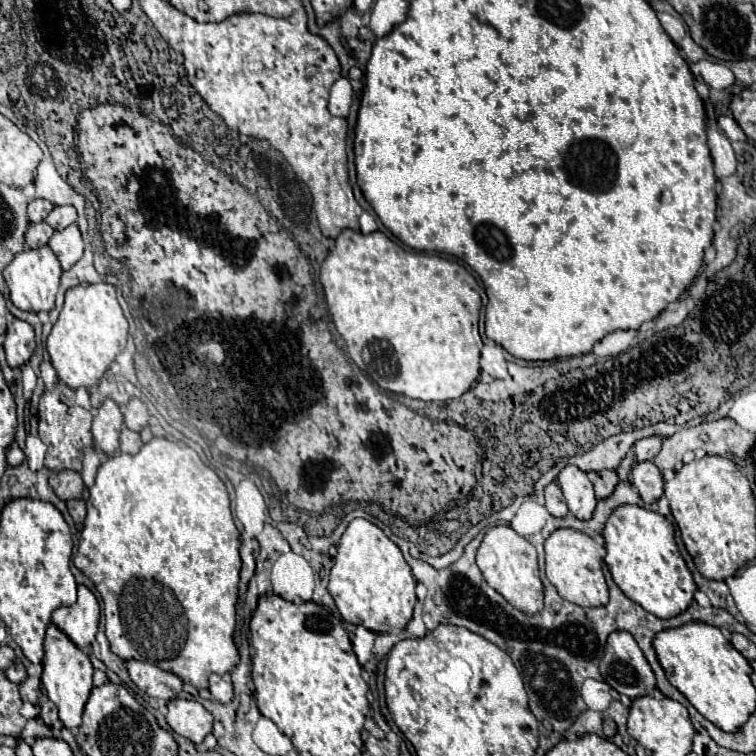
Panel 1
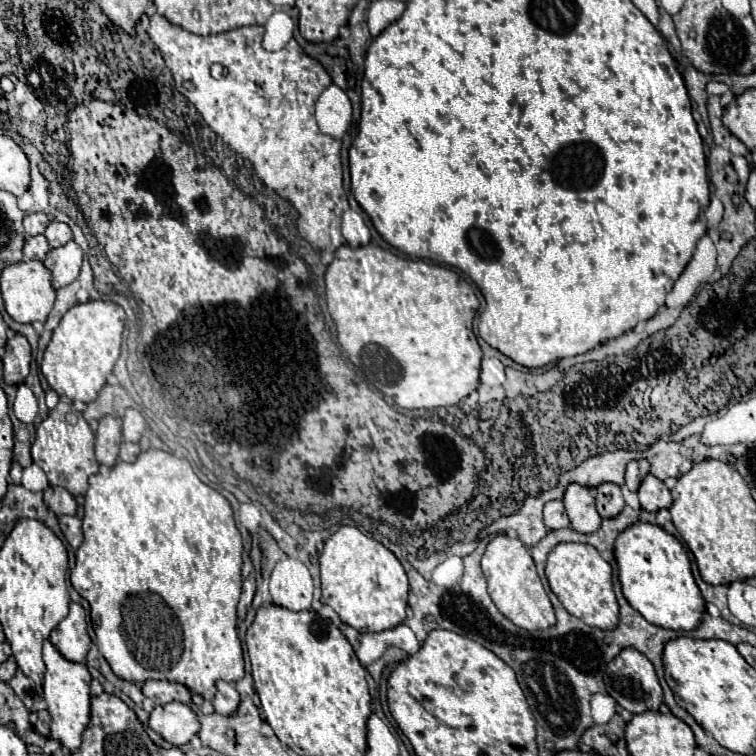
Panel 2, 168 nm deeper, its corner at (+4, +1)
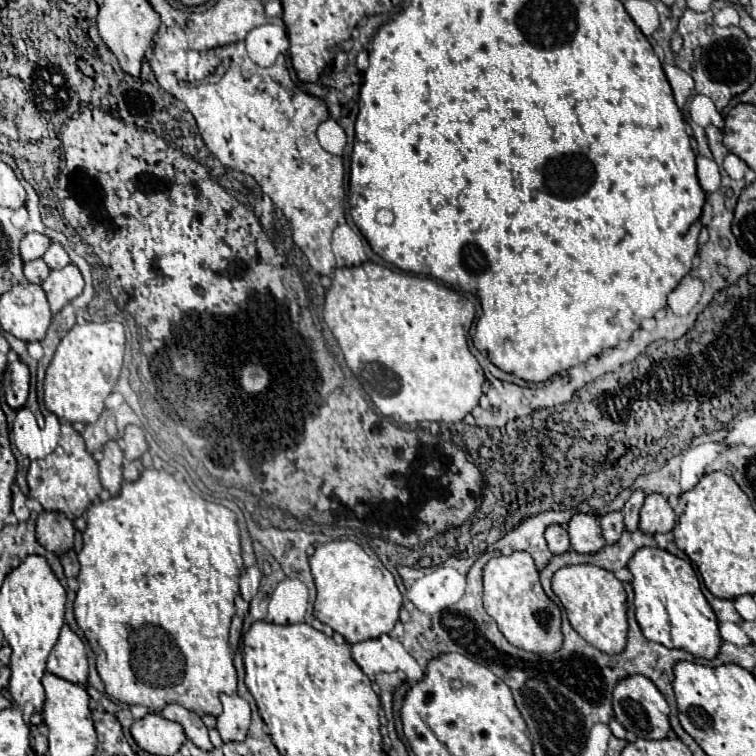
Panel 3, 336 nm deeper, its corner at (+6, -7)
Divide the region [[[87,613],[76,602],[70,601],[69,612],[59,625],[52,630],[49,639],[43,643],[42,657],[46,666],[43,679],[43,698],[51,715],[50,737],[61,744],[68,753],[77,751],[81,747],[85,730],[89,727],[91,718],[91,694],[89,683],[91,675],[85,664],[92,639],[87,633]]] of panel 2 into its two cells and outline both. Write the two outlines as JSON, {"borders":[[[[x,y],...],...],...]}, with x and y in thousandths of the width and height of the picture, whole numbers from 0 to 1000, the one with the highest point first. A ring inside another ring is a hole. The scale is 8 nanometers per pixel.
{"borders":[[[[93,795],[91,810],[69,833],[65,847],[83,870],[98,877],[112,877],[122,845],[115,837],[115,811],[101,796]]],[[[65,845],[57,851],[56,869],[61,881],[60,898],[56,903],[57,923],[63,934],[61,940],[67,946],[67,956],[63,960],[66,975],[78,981],[93,997],[107,988],[111,968],[119,958],[122,921],[118,903],[122,896],[112,877],[91,876],[83,870]]]]}

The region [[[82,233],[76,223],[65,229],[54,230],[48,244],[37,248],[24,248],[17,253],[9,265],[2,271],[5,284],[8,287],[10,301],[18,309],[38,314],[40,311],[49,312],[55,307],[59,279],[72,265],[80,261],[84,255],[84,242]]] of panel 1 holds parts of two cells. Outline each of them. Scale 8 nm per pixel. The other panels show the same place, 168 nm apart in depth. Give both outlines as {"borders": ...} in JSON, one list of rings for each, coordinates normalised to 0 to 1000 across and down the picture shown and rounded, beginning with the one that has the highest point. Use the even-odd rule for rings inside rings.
{"borders":[[[[101,295],[86,300],[86,303],[71,304],[71,308],[67,310],[63,324],[81,348],[85,360],[106,345],[111,337],[110,316]]],[[[63,323],[49,328],[32,328],[30,332],[17,340],[17,344],[3,358],[7,376],[11,380],[13,398],[24,409],[46,413],[46,415],[53,411],[65,413],[73,406],[75,384],[79,377],[78,369],[83,361],[85,356],[82,356],[81,348]]]]}

